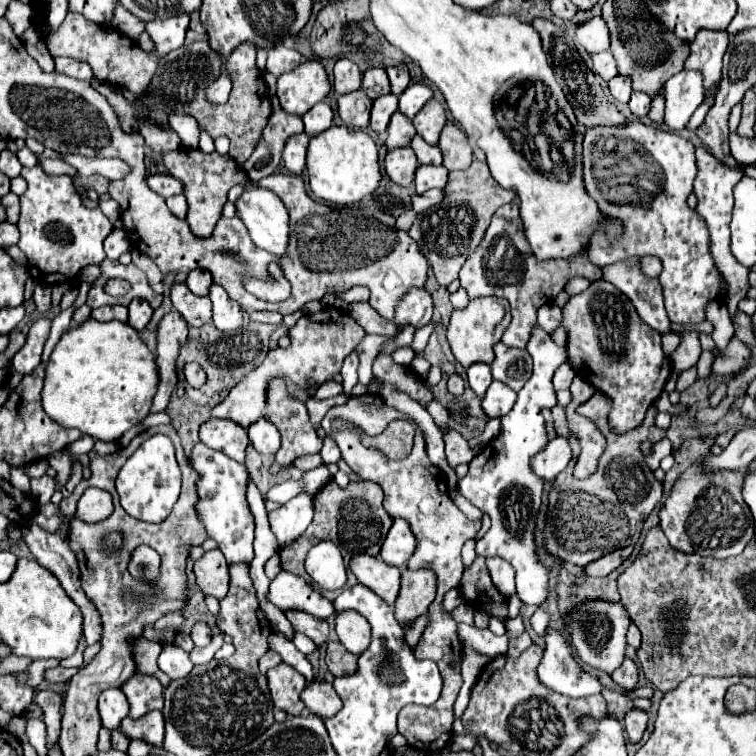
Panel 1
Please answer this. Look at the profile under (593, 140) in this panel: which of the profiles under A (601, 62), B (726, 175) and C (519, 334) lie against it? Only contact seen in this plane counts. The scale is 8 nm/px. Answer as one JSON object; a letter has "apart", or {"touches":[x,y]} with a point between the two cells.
{"A":"apart","B":{"touches":[710,252]},"C":{"touches":[591,260]}}

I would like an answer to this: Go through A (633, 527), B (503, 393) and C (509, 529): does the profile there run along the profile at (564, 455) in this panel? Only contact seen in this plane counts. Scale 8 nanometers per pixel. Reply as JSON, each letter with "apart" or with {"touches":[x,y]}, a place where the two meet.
{"A":{"touches":[559,472]},"B":"apart","C":{"touches":[531,463]}}

